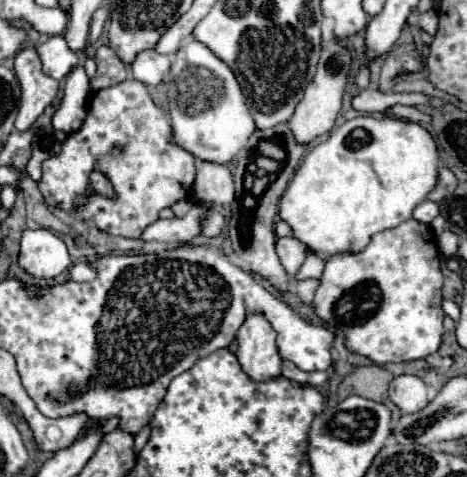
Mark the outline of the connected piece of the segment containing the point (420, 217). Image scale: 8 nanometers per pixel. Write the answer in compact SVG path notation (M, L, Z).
M423 201L415 211L413 211L413 217L421 223L431 223L435 217L439 215L439 205L433 203L433 201Z

